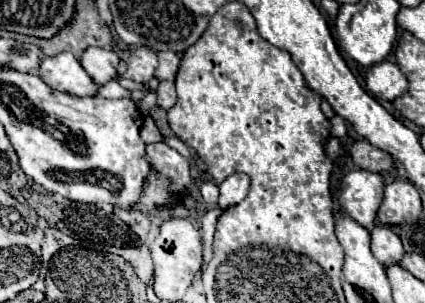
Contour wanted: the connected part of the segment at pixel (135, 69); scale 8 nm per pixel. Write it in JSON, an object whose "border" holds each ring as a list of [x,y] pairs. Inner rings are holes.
{"border":[[[142,46],[130,54],[128,70],[122,74],[122,78],[128,78],[128,80],[140,82],[140,84],[148,84],[156,72],[156,68],[158,68],[156,54]]]}

